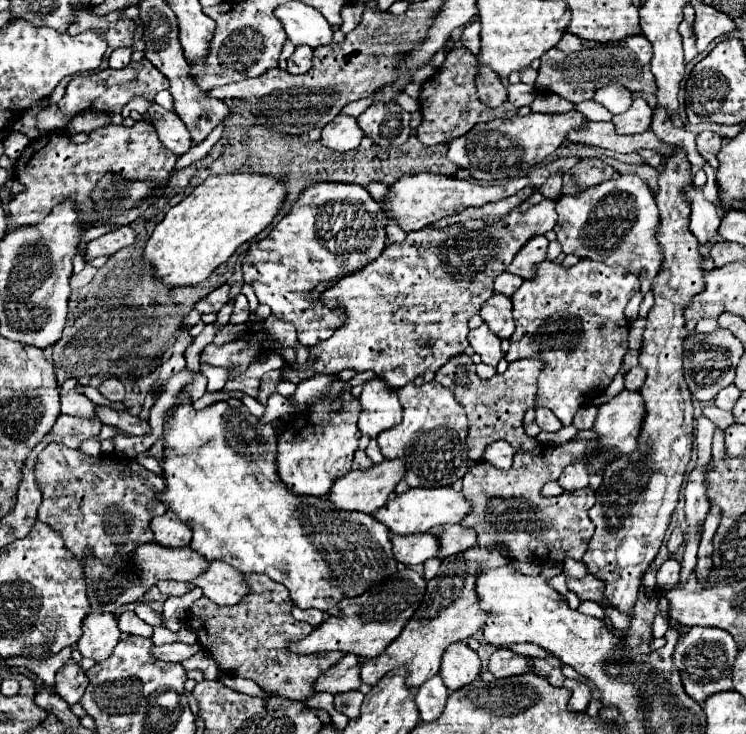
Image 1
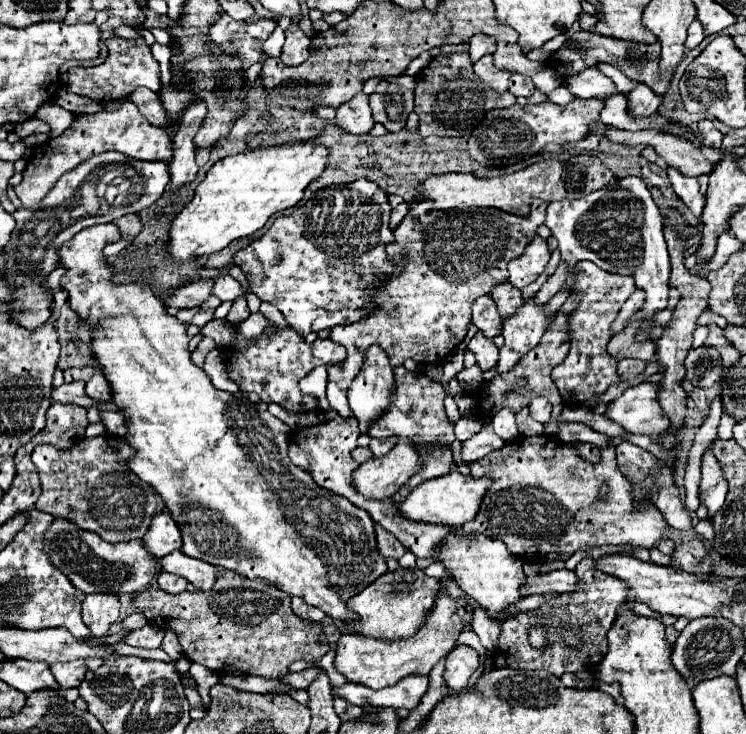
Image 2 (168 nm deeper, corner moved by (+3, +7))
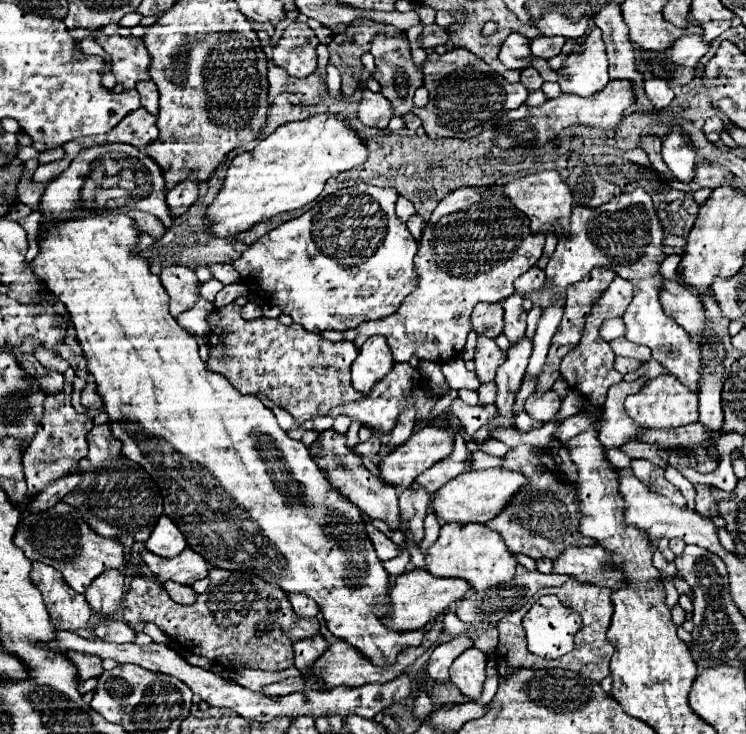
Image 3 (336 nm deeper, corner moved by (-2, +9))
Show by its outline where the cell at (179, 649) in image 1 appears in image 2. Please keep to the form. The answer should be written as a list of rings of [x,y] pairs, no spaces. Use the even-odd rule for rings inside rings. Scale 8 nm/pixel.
[[[147,624],[145,628],[127,632],[123,636],[125,644],[137,646],[137,648],[159,648],[161,640],[163,640],[163,630],[157,628],[157,626],[153,626],[153,624]]]

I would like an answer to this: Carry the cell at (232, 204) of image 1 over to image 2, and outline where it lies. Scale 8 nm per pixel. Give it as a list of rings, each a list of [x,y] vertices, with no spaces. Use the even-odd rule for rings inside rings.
[[[311,140],[255,148],[219,160],[197,186],[193,200],[173,220],[167,250],[173,260],[189,260],[219,252],[229,242],[251,236],[273,214],[297,206],[305,188],[323,174],[327,164],[329,150]]]

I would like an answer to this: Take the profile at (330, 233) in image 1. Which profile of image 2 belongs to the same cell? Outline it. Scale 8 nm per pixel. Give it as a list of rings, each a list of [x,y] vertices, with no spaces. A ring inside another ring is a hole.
[[[357,180],[355,184],[347,184],[347,188],[323,188],[293,214],[277,218],[259,240],[239,250],[233,256],[233,262],[247,276],[251,292],[263,302],[275,304],[287,324],[301,336],[335,328],[339,324],[353,324],[367,318],[375,308],[373,292],[367,290],[379,288],[379,284],[383,284],[389,276],[399,274],[405,264],[403,260],[399,264],[387,260],[385,246],[395,240],[393,230],[389,228],[389,214],[391,206],[387,202],[387,192],[383,192],[375,182]]]

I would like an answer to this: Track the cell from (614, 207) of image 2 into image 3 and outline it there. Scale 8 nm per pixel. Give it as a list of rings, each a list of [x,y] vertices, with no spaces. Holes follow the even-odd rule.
[[[636,186],[632,192],[622,192],[614,196],[610,202],[598,208],[586,208],[586,206],[574,206],[570,214],[568,232],[558,232],[558,246],[546,266],[546,286],[554,292],[554,302],[544,310],[536,334],[534,334],[534,352],[530,356],[530,364],[526,368],[526,378],[534,380],[538,378],[550,340],[560,328],[562,314],[564,314],[564,298],[566,288],[580,282],[580,278],[588,276],[590,270],[608,266],[618,276],[630,280],[634,284],[634,300],[624,312],[622,320],[626,324],[626,334],[630,342],[644,344],[652,350],[652,358],[658,360],[662,366],[666,366],[684,386],[688,386],[692,392],[698,390],[700,380],[700,356],[702,346],[694,342],[688,332],[676,324],[674,318],[666,316],[666,312],[660,306],[660,290],[664,284],[664,276],[660,274],[660,264],[664,262],[664,228],[660,224],[660,218],[656,214],[656,208],[652,204],[650,194]]]

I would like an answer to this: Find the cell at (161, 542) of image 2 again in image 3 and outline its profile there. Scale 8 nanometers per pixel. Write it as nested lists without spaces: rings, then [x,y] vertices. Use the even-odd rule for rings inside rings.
[[[160,516],[150,538],[146,540],[146,548],[158,556],[174,558],[186,548],[186,540],[168,516]]]

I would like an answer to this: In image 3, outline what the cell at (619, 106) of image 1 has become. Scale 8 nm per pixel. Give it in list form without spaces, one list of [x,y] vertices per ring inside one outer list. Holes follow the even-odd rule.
[[[592,26],[584,40],[584,52],[570,54],[558,70],[558,84],[568,94],[592,96],[608,82],[608,60],[602,34],[598,26]]]

